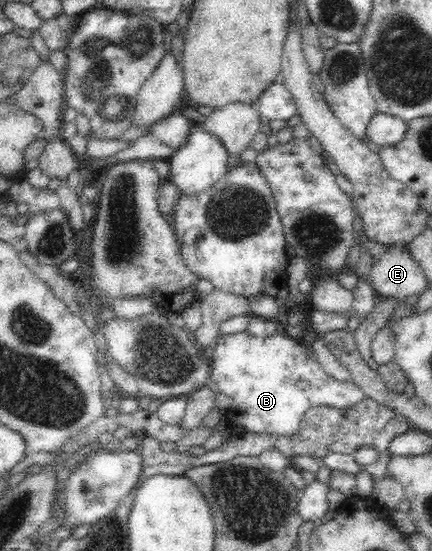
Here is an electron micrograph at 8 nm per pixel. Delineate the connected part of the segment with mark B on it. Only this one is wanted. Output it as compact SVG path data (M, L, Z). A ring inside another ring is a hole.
M248 330L233 335L221 334L213 353L208 386L231 397L233 410L223 418L243 432L293 435L309 410L321 406L344 410L365 397L355 382L339 382L327 375L315 357L308 355L305 346L285 332L261 338Z

